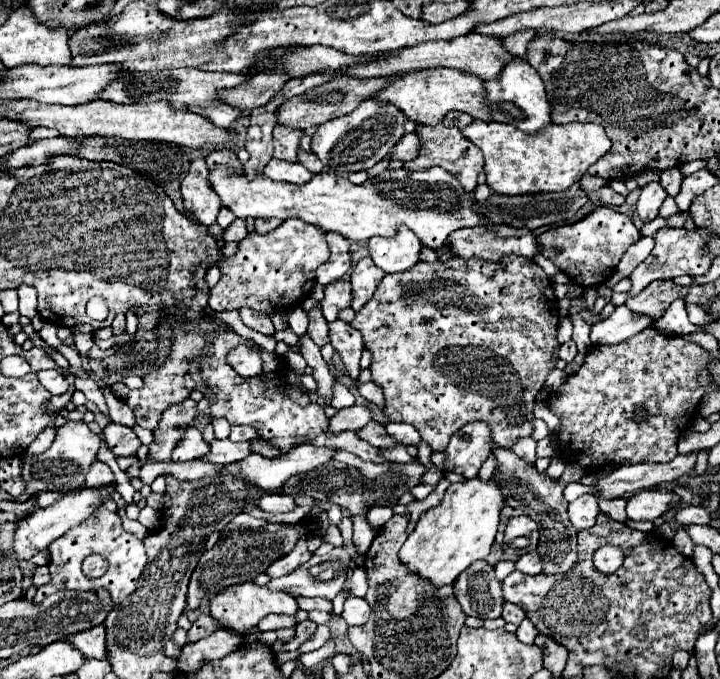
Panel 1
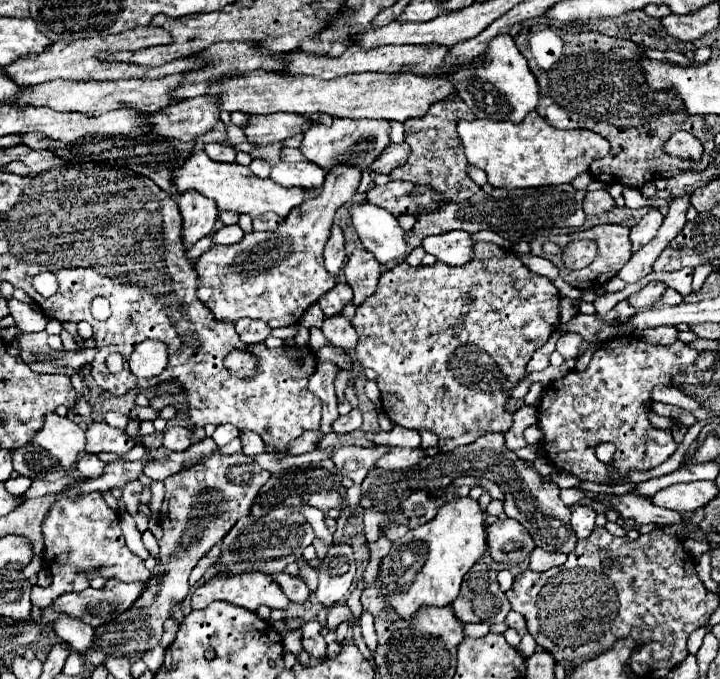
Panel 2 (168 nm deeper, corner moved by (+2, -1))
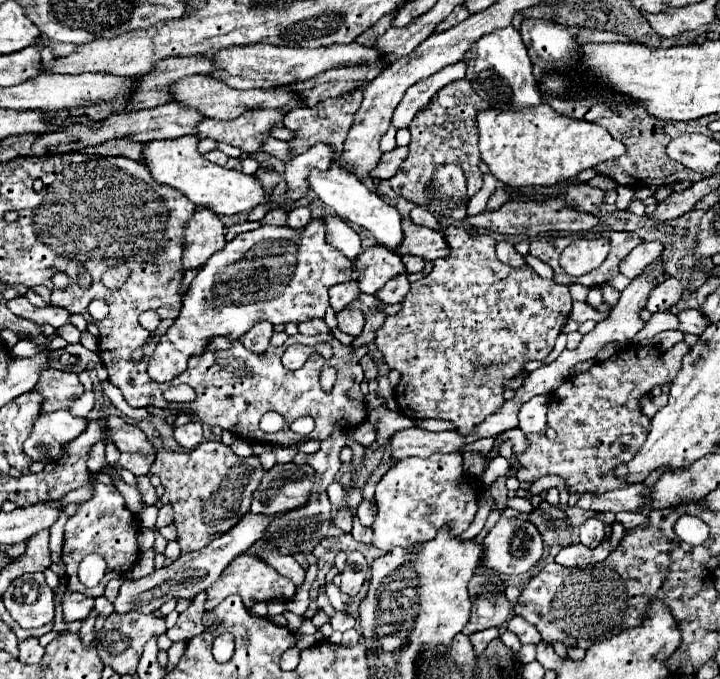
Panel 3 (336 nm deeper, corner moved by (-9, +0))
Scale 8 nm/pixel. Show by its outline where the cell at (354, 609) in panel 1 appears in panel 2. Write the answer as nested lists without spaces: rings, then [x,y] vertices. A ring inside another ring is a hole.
[[[340,603],[340,605],[334,605],[330,611],[328,611],[328,617],[326,617],[326,627],[332,629],[336,625],[340,625],[342,621],[352,621],[352,611],[346,603]]]

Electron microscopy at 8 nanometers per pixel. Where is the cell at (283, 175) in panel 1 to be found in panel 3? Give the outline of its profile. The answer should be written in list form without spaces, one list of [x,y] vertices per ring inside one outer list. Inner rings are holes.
[[[331,166],[329,170],[321,172],[321,170],[313,170],[311,176],[309,176],[309,184],[311,184],[311,190],[327,204],[331,206],[343,220],[351,222],[351,224],[357,224],[365,230],[369,230],[375,240],[387,248],[397,248],[403,240],[403,230],[401,230],[401,214],[385,204],[375,192],[367,190],[367,186],[355,178],[353,174],[349,174],[347,170],[341,170],[341,168],[335,168]]]

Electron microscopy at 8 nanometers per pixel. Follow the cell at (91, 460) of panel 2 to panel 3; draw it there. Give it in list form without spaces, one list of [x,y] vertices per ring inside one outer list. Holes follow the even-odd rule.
[[[95,442],[95,448],[91,448],[91,458],[87,460],[89,470],[99,472],[105,464],[105,442]]]

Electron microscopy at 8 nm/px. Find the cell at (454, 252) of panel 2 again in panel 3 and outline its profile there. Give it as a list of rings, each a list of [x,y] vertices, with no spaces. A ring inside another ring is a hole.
[[[403,216],[403,234],[405,234],[403,246],[399,246],[399,250],[393,250],[399,256],[411,254],[411,256],[421,256],[427,262],[433,262],[449,254],[447,242],[439,232],[413,224],[409,216]]]

